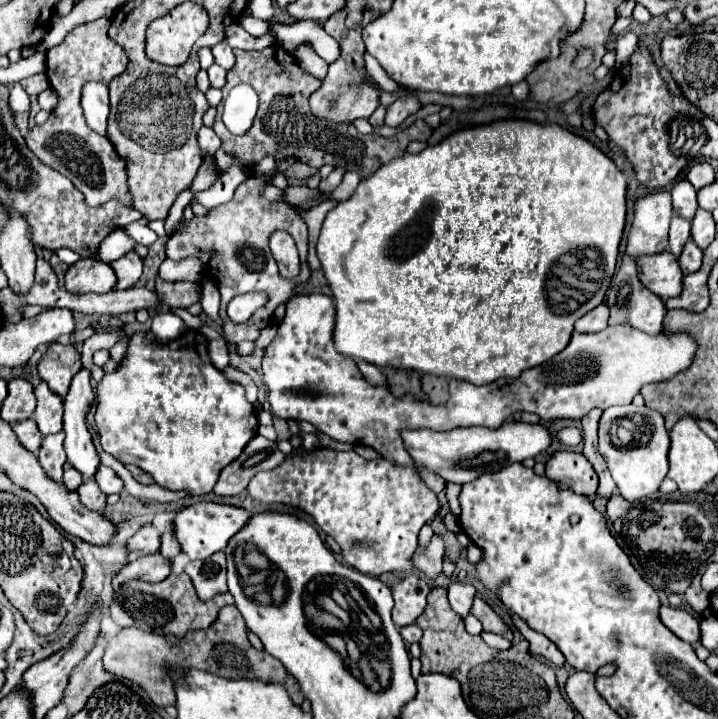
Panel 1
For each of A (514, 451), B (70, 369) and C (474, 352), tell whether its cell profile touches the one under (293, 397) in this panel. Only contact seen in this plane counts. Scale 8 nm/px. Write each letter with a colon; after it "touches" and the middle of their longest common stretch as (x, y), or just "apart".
A: touches (442, 431)
B: apart
C: touches (332, 334)

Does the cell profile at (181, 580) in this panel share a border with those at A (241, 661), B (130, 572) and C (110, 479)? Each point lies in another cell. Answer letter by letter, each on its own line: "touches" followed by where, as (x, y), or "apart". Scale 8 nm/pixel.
A: touches (174, 634)
B: touches (142, 580)
C: apart

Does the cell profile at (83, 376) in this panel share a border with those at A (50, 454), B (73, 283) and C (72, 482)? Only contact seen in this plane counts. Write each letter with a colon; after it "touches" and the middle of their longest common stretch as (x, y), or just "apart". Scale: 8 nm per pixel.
A: touches (63, 445)
B: apart
C: touches (75, 469)

